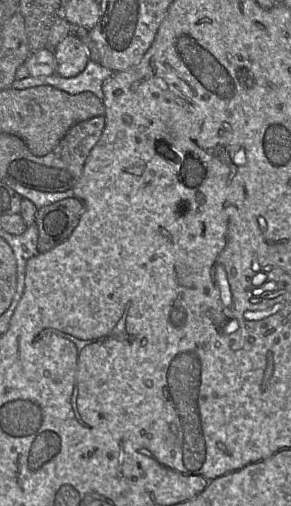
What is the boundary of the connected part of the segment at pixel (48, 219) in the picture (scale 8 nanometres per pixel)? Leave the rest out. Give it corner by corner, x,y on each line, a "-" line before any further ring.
70,197
38,209
38,252
45,253
67,240
79,223
84,203

